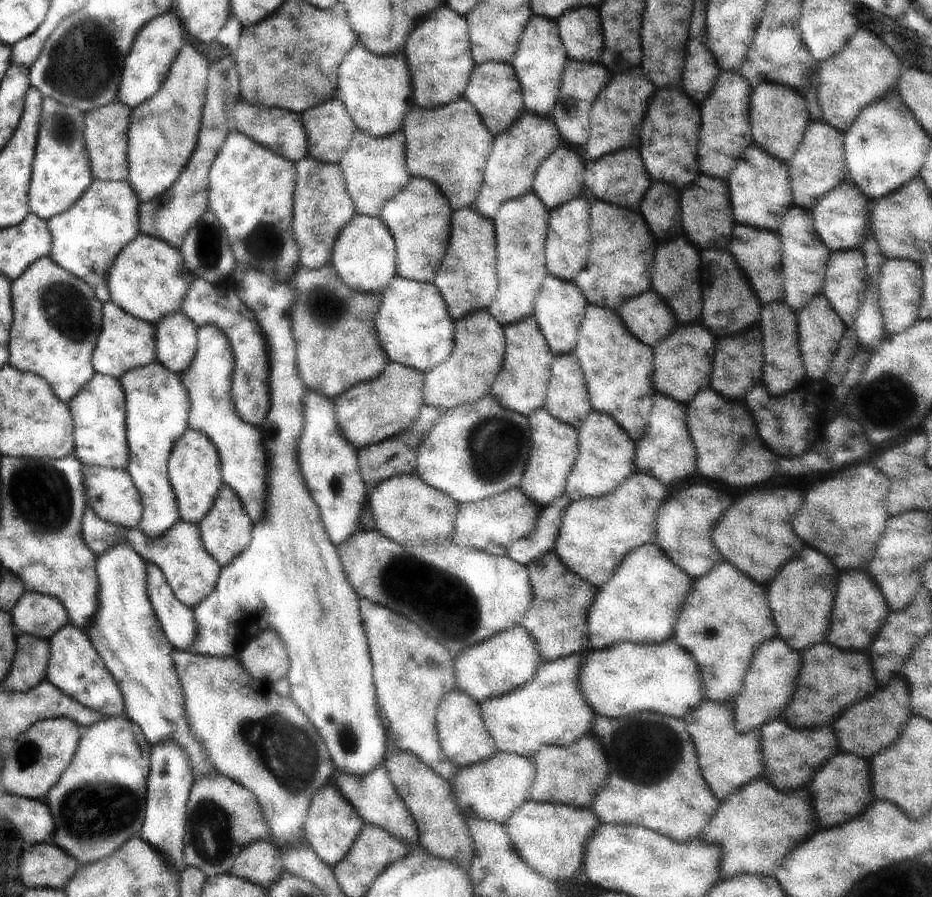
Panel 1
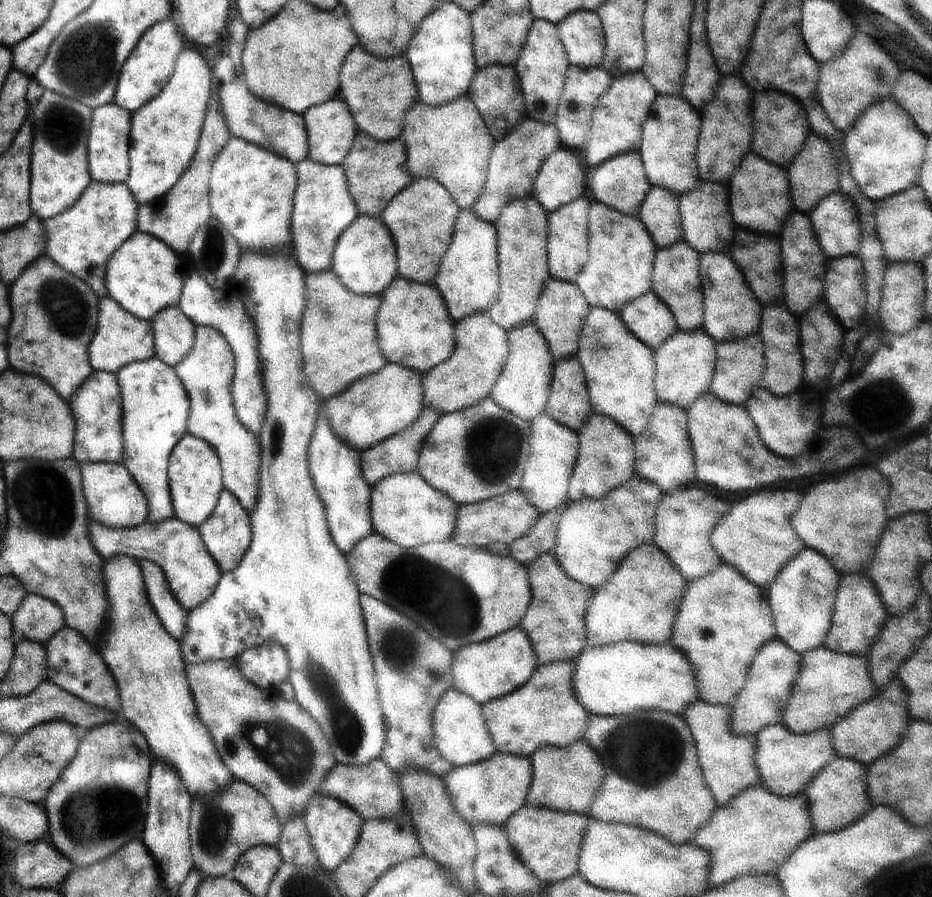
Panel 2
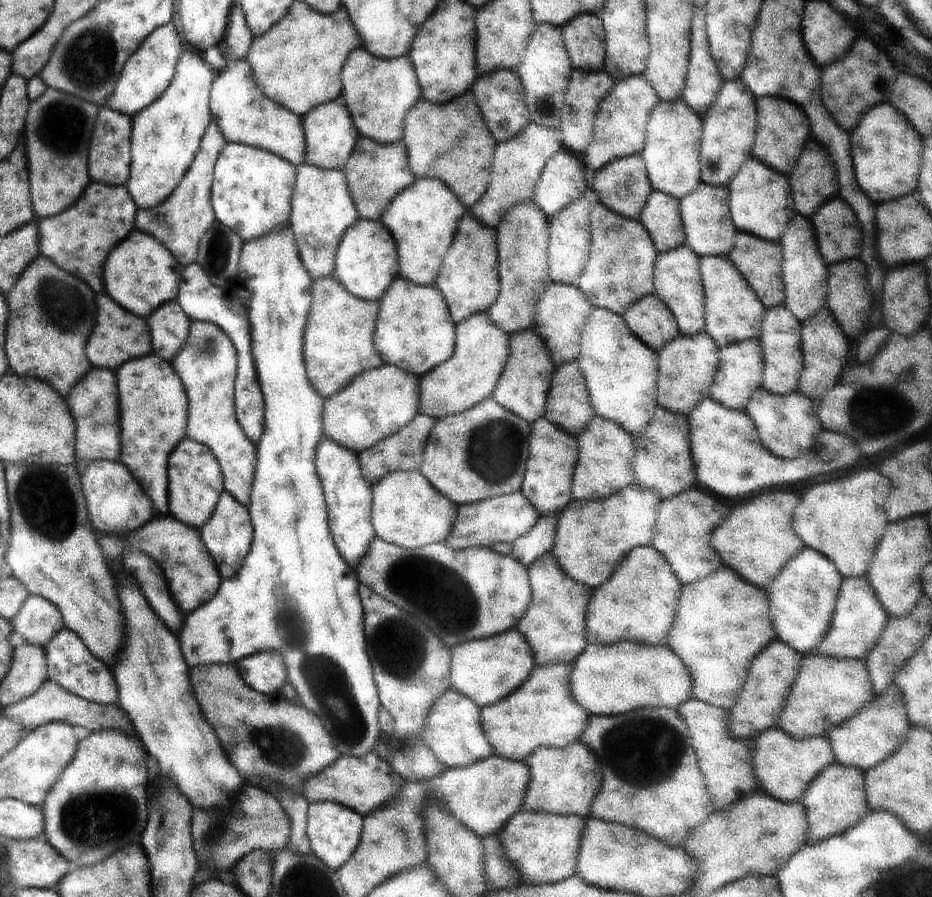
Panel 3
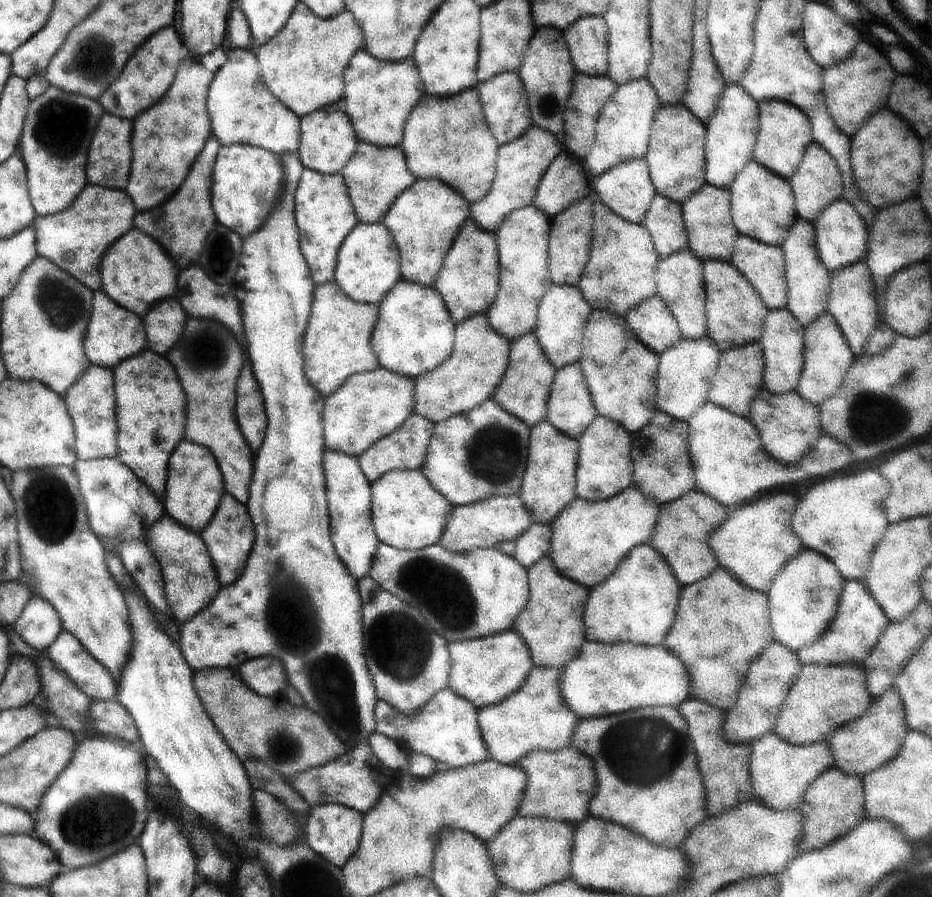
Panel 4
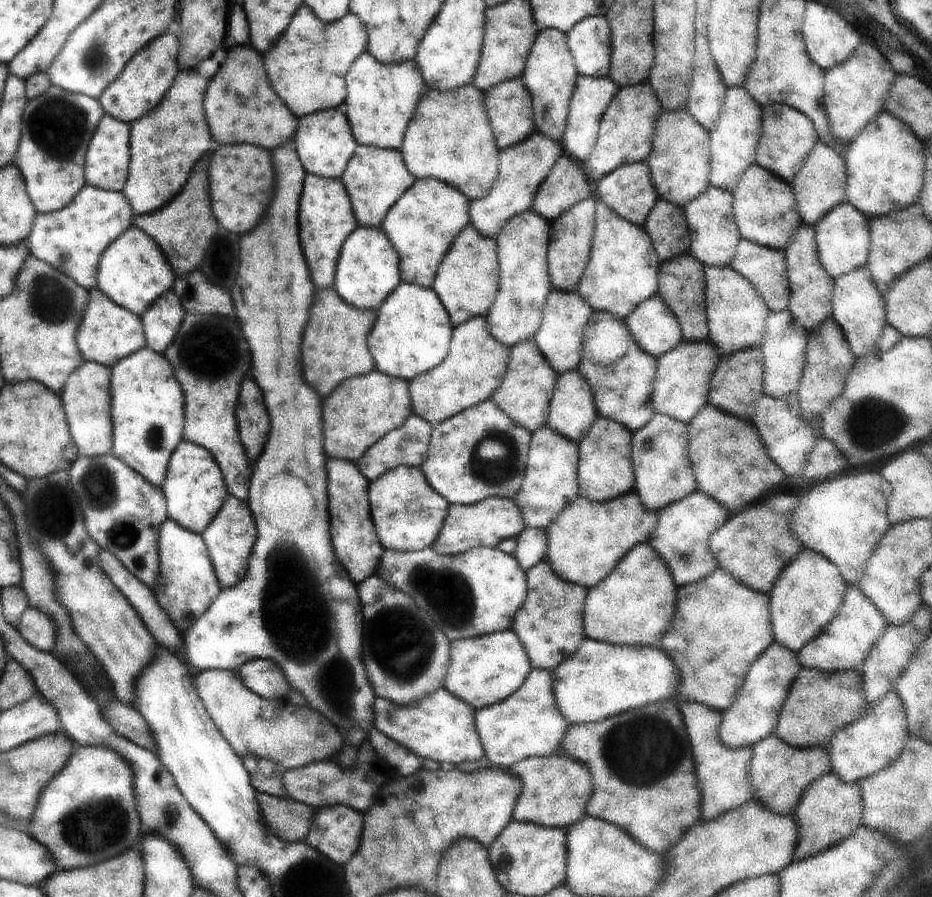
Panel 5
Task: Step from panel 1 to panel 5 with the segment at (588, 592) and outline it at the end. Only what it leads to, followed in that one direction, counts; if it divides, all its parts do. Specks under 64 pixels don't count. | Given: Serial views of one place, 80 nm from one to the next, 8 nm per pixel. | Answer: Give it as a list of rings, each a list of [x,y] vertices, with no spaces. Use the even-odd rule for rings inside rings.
[[[547,560],[529,568],[529,601],[518,613],[513,631],[522,644],[533,667],[553,671],[568,656],[574,656],[580,642],[586,640],[585,606],[590,587],[568,582],[558,576]]]

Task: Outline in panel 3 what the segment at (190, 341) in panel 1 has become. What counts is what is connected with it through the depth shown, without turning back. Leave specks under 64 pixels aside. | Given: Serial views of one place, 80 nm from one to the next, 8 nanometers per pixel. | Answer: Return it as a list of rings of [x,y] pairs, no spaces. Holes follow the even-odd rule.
[[[174,300],[160,306],[148,319],[153,332],[153,353],[172,363],[187,341],[191,321],[189,315]]]

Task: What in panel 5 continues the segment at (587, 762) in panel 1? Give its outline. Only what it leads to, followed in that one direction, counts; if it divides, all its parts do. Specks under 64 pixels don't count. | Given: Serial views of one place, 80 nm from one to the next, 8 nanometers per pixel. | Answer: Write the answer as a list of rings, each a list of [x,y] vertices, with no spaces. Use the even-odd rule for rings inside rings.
[[[562,755],[528,757],[506,770],[511,775],[516,775],[523,784],[512,820],[566,829],[576,825],[586,814],[586,804],[593,794],[590,773],[584,763]]]

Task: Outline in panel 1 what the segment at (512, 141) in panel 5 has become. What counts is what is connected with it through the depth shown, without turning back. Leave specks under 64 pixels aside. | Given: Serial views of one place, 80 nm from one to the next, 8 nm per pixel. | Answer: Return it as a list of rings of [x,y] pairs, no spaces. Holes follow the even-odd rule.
[[[494,61],[476,65],[469,82],[466,98],[475,108],[478,108],[482,118],[486,118],[486,126],[494,130],[496,138],[517,125],[516,122],[521,121],[521,115],[527,112],[521,80],[518,79],[518,74],[511,65],[496,64]]]

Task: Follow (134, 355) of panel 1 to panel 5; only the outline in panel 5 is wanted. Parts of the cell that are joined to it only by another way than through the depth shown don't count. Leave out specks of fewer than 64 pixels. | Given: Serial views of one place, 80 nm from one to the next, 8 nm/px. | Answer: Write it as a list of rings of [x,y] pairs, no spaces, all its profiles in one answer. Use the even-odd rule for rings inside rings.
[[[100,287],[91,290],[89,308],[86,309],[85,320],[81,324],[78,342],[86,360],[112,368],[126,357],[149,346],[143,318],[126,307],[120,306]]]

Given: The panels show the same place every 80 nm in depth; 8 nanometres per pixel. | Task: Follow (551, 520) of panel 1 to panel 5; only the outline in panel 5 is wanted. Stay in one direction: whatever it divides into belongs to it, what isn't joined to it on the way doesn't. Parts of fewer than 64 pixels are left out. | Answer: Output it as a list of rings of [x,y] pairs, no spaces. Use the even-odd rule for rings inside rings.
[[[526,527],[517,538],[517,547],[514,555],[520,565],[526,569],[546,560],[547,538],[545,529]]]

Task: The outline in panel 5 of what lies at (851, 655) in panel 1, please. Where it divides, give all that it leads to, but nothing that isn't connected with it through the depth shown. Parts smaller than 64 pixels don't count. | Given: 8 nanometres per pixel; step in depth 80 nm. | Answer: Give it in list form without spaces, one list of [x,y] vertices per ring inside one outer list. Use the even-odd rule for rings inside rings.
[[[801,667],[798,679],[792,684],[788,700],[781,709],[774,734],[791,747],[810,749],[823,747],[828,750],[828,736],[836,728],[844,729],[866,714],[870,708],[866,702],[864,673],[855,670],[835,673]]]

